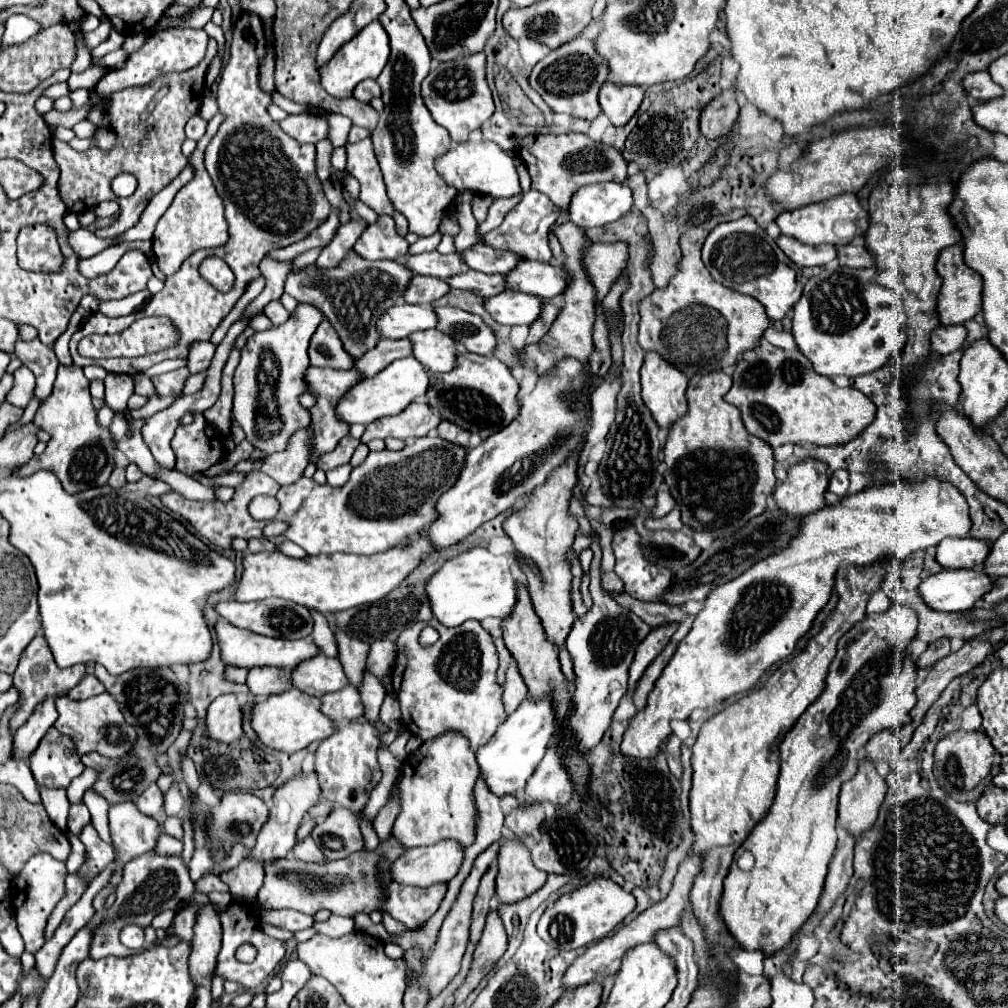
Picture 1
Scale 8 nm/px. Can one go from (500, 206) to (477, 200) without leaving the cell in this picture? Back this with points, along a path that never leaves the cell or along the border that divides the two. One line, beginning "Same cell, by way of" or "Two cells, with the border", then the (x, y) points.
Two cells, with the border (479, 223), (485, 222), (485, 219), (488, 215), (488, 210), (490, 209), (490, 206), (492, 205), (494, 198)

